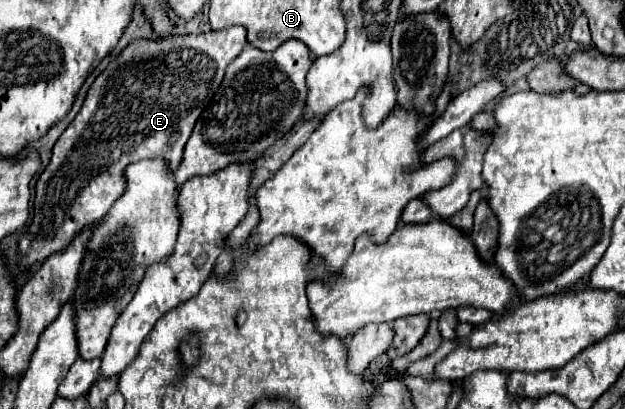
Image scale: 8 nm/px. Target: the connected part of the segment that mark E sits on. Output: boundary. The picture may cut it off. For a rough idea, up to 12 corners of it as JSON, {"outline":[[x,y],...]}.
{"outline":[[244,27],[136,39],[36,181],[30,269],[184,145]]}

